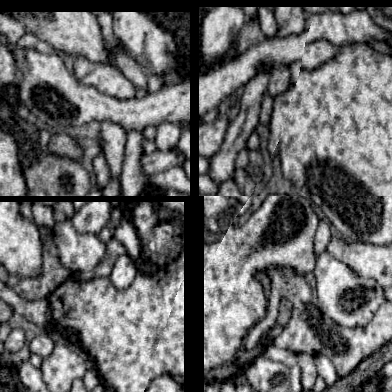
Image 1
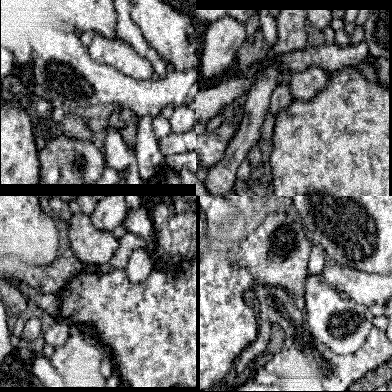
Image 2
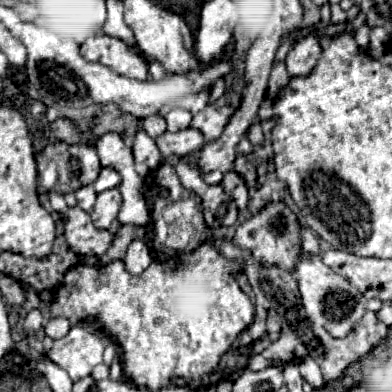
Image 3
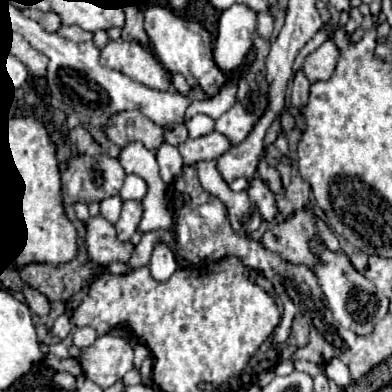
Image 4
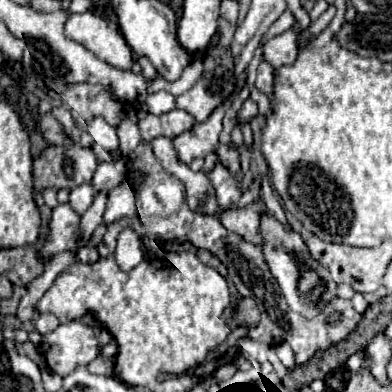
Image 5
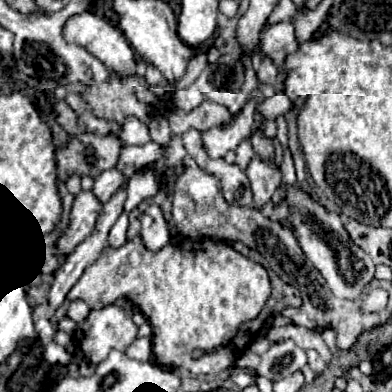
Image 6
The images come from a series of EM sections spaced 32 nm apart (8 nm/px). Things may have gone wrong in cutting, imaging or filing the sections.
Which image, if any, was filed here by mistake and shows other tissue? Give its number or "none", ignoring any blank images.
none

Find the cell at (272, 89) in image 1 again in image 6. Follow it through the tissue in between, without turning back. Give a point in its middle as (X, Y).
(268, 73)

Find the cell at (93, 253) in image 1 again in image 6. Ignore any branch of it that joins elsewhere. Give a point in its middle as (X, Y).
(84, 218)

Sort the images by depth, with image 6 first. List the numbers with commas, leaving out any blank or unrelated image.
6, 5, 4, 3, 2, 1

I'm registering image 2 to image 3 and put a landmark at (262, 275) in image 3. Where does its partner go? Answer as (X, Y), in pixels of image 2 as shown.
(266, 290)

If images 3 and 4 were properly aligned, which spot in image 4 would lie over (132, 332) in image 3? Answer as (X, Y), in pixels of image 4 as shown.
(160, 339)

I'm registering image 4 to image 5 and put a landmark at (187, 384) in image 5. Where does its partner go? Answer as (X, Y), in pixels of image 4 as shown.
(227, 390)

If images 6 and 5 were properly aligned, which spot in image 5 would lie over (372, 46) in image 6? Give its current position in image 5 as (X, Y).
(370, 64)

